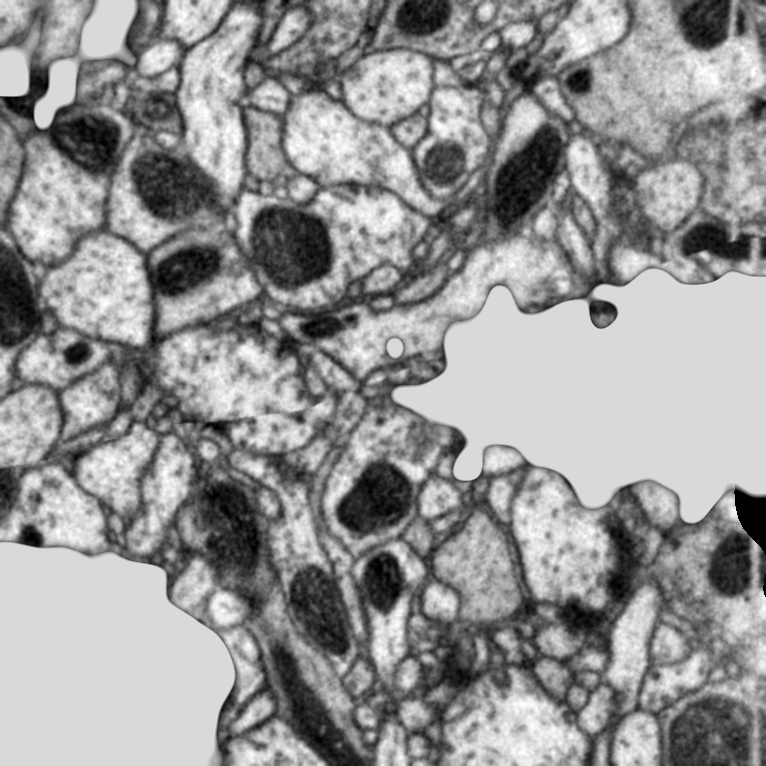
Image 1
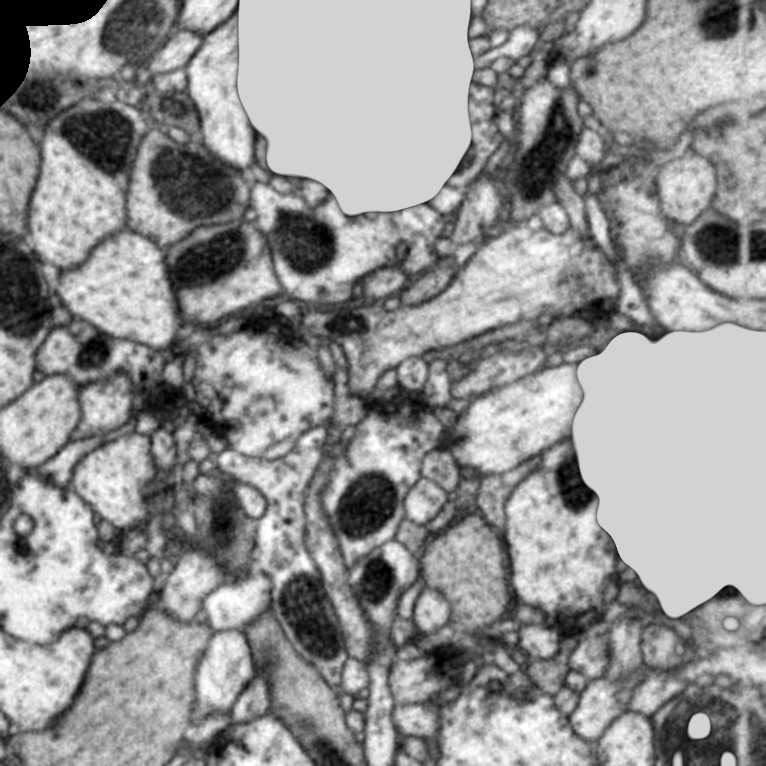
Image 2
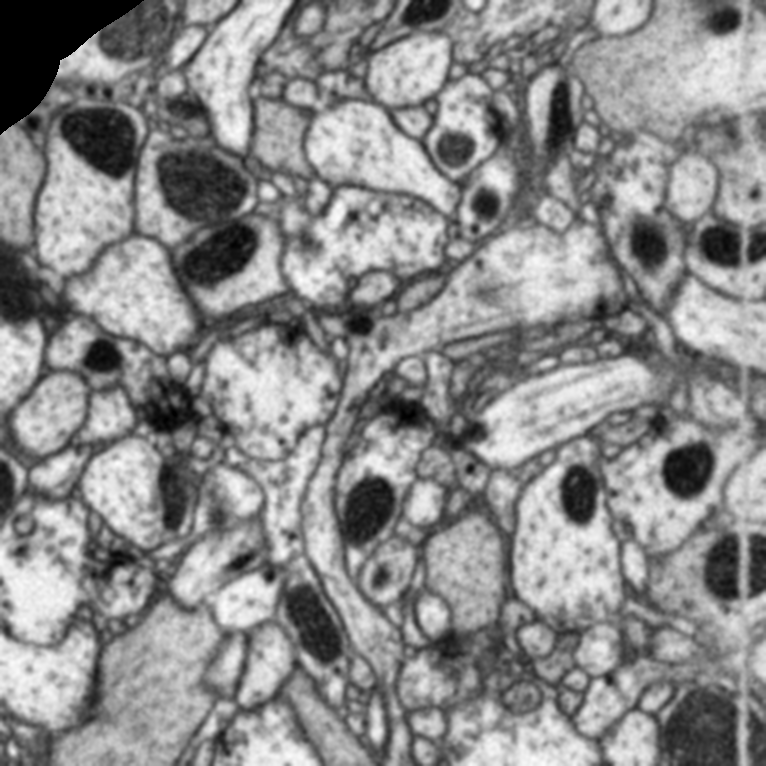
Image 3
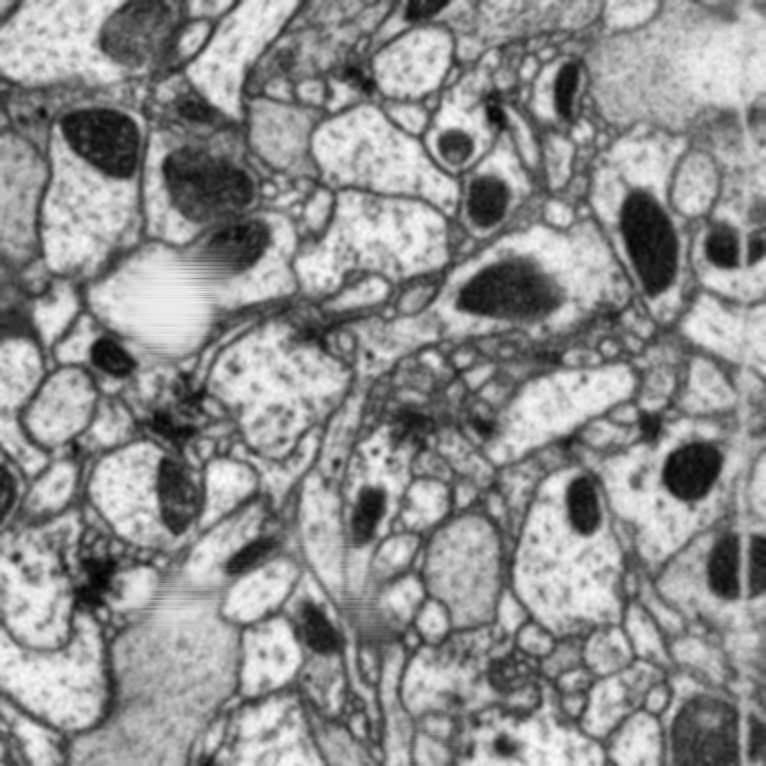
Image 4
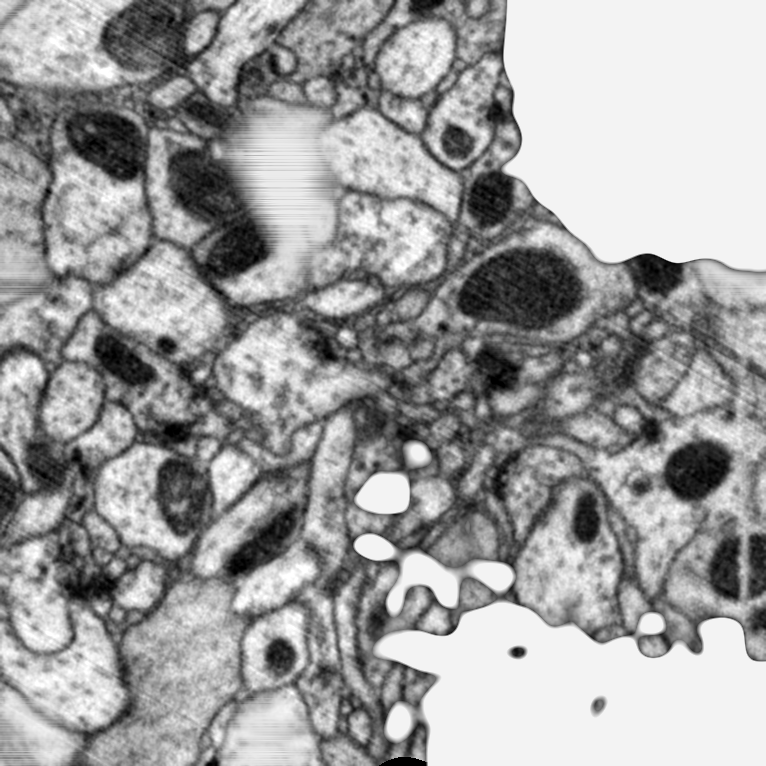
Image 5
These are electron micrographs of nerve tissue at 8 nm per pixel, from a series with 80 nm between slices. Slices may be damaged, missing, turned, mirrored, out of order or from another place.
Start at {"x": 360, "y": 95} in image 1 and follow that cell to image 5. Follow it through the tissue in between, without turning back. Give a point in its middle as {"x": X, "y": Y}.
{"x": 415, "y": 58}

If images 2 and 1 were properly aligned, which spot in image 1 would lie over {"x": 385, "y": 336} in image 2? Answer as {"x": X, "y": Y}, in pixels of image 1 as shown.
{"x": 374, "y": 339}

